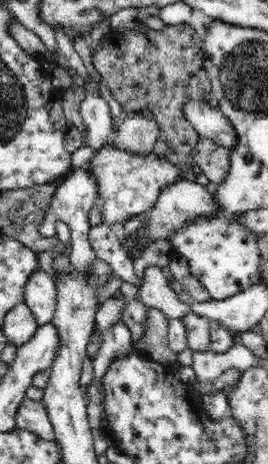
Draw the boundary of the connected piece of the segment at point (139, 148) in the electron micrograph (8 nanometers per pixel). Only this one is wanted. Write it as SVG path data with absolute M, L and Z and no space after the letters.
M130 113L124 116L116 132L112 134L112 148L138 157L150 157L155 143L162 138L149 116Z

